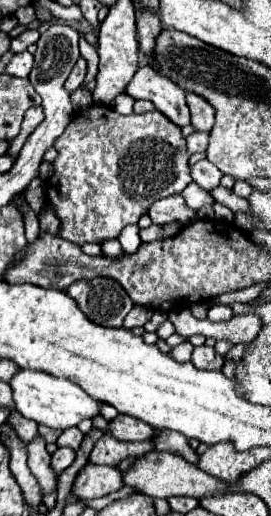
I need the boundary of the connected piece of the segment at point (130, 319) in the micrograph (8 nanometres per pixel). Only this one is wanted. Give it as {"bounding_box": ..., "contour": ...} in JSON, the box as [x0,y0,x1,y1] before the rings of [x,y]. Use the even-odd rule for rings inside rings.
{"bounding_box":[122,305,152,329],"contour":[[[134,305],[134,309],[126,315],[126,319],[124,319],[124,325],[122,325],[122,327],[126,327],[126,329],[140,327],[140,325],[144,325],[146,321],[150,321],[150,317],[152,317],[152,311],[150,311],[148,307]]]}

